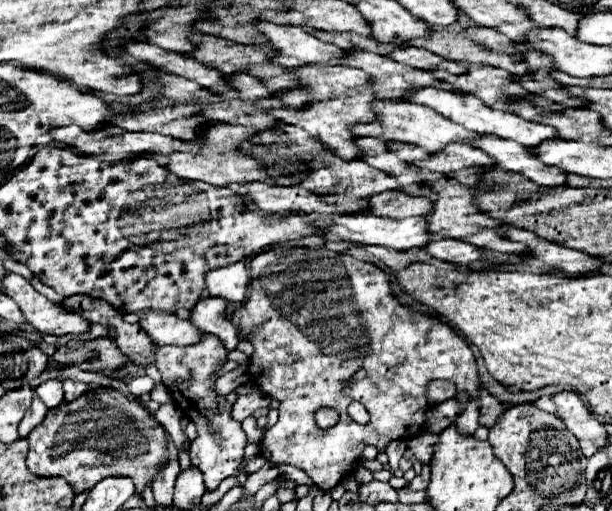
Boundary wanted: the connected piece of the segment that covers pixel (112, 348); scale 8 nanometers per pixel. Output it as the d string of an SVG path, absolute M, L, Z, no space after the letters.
M108 337L86 341L82 347L60 347L56 349L54 357L56 355L60 363L76 365L84 371L114 371L128 361L126 355L122 355L116 343Z

